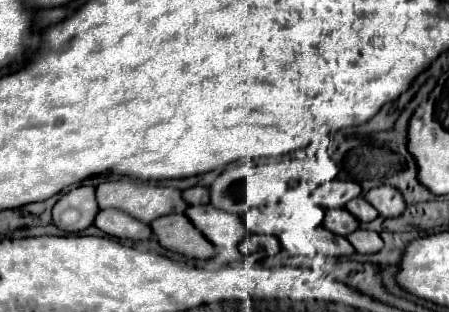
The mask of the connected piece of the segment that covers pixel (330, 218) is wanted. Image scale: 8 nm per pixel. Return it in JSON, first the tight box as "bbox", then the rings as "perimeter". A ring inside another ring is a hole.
{"bbox":[323,208,359,236],"perimeter":[[[337,208],[337,210],[327,210],[325,218],[323,218],[323,226],[339,236],[347,236],[351,232],[355,232],[359,228],[359,222],[353,214],[349,214],[345,208]]]}

